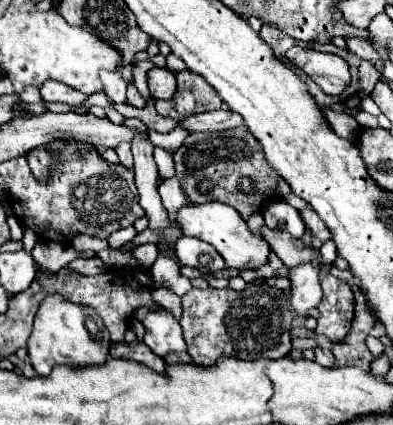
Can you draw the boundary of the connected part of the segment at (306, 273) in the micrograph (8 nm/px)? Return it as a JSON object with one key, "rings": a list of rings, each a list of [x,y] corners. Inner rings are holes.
{"rings":[[[303,263],[303,267],[289,269],[291,281],[291,307],[299,315],[307,315],[311,307],[317,307],[321,301],[319,285],[319,263]]]}

